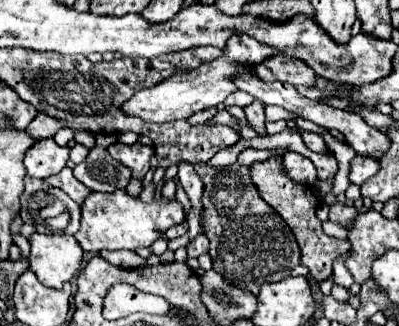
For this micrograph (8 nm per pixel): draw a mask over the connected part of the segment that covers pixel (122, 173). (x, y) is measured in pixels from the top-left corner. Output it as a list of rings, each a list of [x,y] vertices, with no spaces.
[[[96,134],[96,146],[90,150],[88,158],[74,168],[74,176],[92,192],[112,192],[126,188],[132,180],[132,172],[108,154],[106,148],[112,142],[116,142],[116,134]]]

